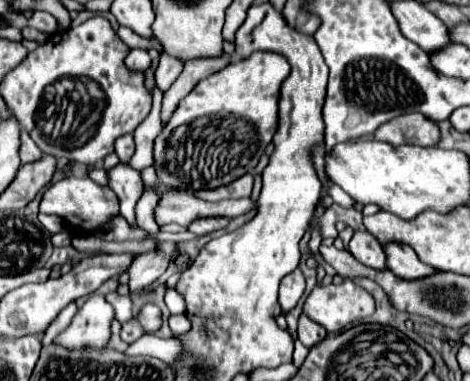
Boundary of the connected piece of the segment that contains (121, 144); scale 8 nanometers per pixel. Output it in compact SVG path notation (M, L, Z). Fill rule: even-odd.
M124 134L124 136L120 136L120 138L116 140L114 148L116 148L116 154L118 154L120 162L128 162L130 156L134 154L133 134Z

